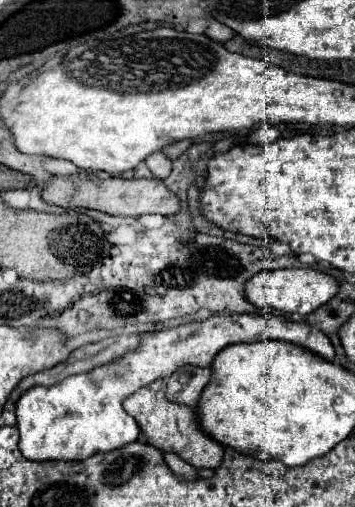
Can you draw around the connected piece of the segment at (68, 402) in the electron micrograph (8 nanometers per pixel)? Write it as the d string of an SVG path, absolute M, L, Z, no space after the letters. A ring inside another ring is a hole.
M214 314L202 322L186 322L180 326L158 326L156 330L148 330L140 334L140 342L136 350L128 350L124 356L110 360L108 364L94 368L86 374L74 374L64 378L62 382L54 386L32 386L26 390L20 400L16 402L16 418L18 418L18 430L20 430L20 452L34 462L46 462L46 460L86 460L96 452L110 452L114 448L122 448L124 444L130 444L138 440L140 428L136 420L122 408L124 398L134 394L138 388L156 382L158 378L170 378L178 368L182 366L210 366L214 356L238 342L260 342L260 340L284 340L298 346L304 346L306 350L312 350L314 354L322 356L324 360L334 360L334 348L324 332L318 328L306 324L306 322L288 322L282 316L276 314Z

